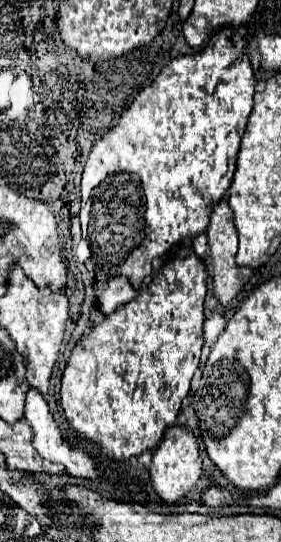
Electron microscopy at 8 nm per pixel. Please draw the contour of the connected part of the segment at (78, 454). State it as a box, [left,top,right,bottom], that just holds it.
[25,389,101,479]

